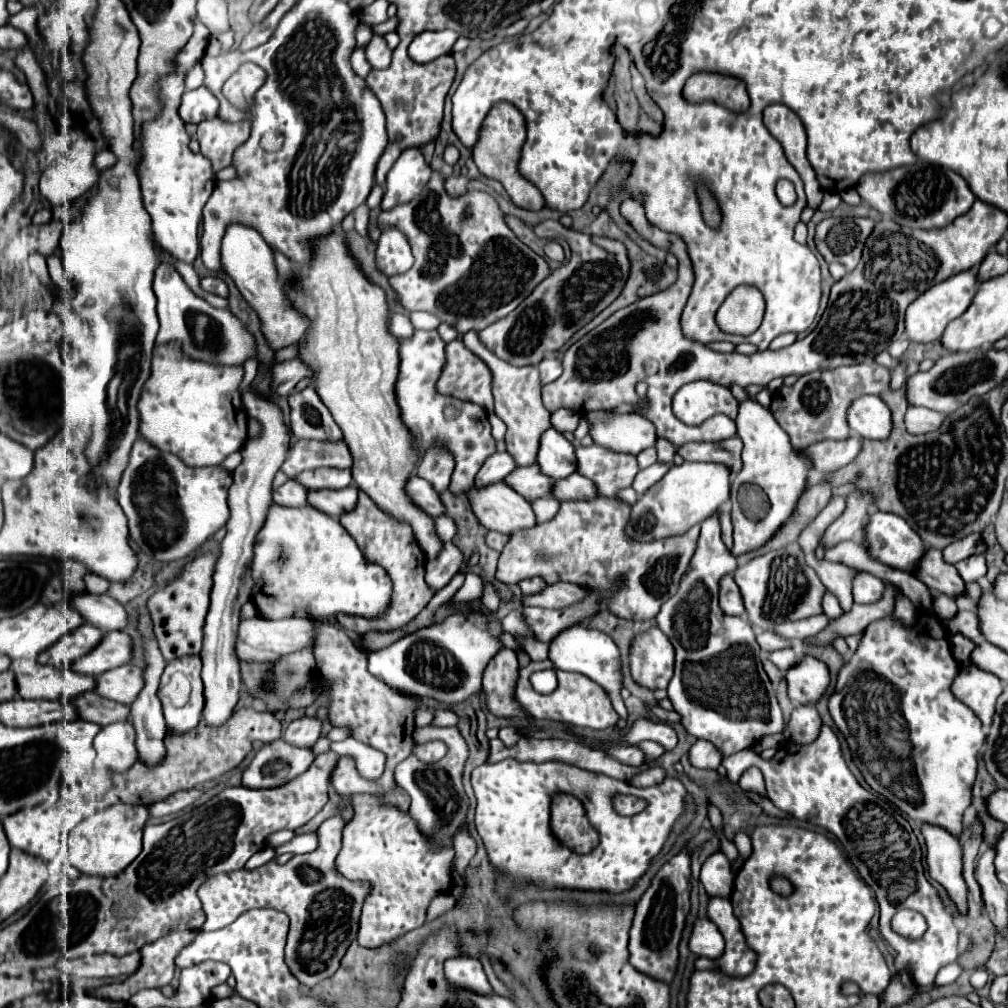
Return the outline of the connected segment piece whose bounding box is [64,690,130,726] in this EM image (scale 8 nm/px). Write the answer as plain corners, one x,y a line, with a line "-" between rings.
90,690
82,694
82,698
64,698
64,702
70,702
70,706
78,706
78,718
94,722
98,726
124,720
130,714
130,706
112,702

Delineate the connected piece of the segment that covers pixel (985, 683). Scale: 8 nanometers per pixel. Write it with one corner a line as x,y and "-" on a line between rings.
964,666
952,684
952,694
976,712
984,726
990,726
996,698
1002,694
998,676
988,674
978,666

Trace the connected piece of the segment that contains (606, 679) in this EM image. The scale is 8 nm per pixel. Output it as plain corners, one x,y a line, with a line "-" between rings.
576,624
564,632
560,632
552,642
550,642
550,650
548,650
548,660
552,660
554,668
558,670
566,670
566,672
578,672
584,674
588,678
592,678
594,682
598,682
612,700
614,710
620,714
622,720
628,720
628,710
622,702
620,696
620,688
622,688
622,674
620,674
620,652
618,646
612,642
610,636
606,636
600,630
592,630
586,628
582,624

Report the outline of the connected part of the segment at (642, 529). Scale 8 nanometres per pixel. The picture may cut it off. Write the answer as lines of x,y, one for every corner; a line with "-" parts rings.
682,462
680,466
672,466
660,482
656,482
646,494
642,494
638,498
638,502
632,508
632,516
630,516
630,522
626,526
626,534
634,540
640,540
640,542
650,542
656,538
684,534
694,524
700,524
706,518
710,518
714,512
718,512
718,508
728,498
730,498
730,470
726,466
702,464
702,462

